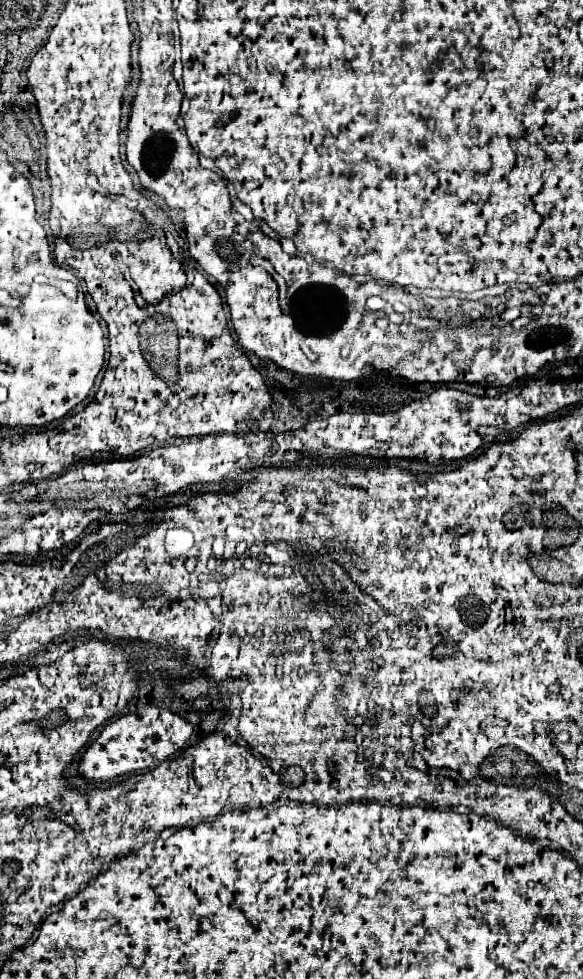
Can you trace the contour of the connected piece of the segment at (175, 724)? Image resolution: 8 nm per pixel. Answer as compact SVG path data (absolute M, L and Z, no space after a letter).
M138 706L136 710L106 724L106 728L98 736L98 740L82 756L78 770L86 778L110 780L110 778L116 778L126 772L154 768L160 762L164 762L168 756L172 756L174 752L184 748L186 742L190 740L192 732L194 732L192 724L168 708Z

